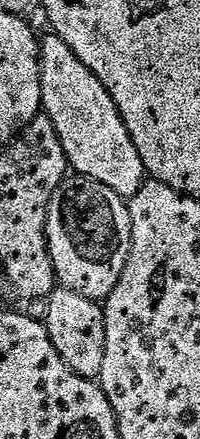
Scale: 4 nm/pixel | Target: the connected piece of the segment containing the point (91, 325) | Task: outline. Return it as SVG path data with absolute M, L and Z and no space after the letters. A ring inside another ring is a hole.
M59 286L46 297L47 316L45 323L47 333L65 366L86 380L95 380L105 366L105 318L104 305L97 300L90 300L73 290Z

